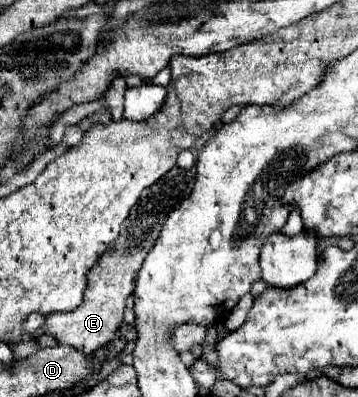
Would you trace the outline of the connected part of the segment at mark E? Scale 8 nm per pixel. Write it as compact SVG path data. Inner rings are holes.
M174 166L168 174L164 174L158 182L154 182L150 188L146 188L138 200L138 204L130 210L128 218L122 224L120 236L116 242L102 254L98 264L90 270L88 274L88 288L84 292L82 304L72 310L72 312L62 312L62 314L52 314L46 318L44 328L48 334L56 336L60 344L68 344L76 348L82 354L92 354L96 348L104 346L106 342L112 340L114 332L120 328L124 320L124 308L126 308L126 298L134 292L134 282L136 274L154 246L160 226L166 220L166 216L190 194L194 186L196 170L182 170Z

